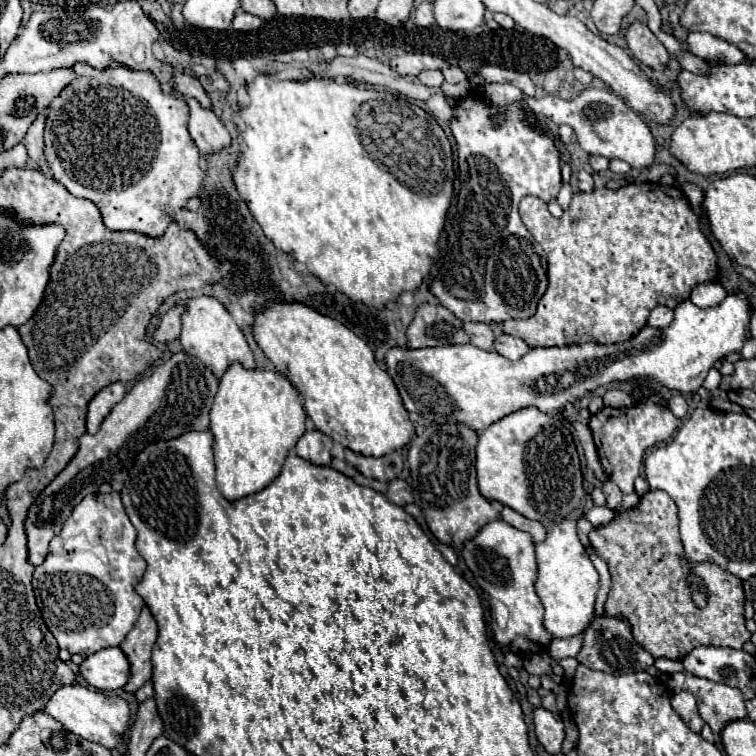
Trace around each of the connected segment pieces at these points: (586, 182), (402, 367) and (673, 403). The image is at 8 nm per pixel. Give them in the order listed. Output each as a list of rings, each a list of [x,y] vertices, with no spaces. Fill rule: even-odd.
[[[579,171],[577,173],[577,187],[583,193],[591,193],[593,191],[593,177],[587,171]]]
[[[737,293],[737,295],[727,295],[717,307],[711,309],[699,309],[691,301],[683,301],[681,305],[677,305],[675,321],[669,327],[665,329],[645,327],[639,331],[639,335],[633,337],[633,341],[623,341],[615,345],[583,343],[583,345],[567,345],[567,347],[533,349],[531,353],[523,355],[519,361],[511,361],[499,353],[483,351],[475,345],[445,345],[445,347],[425,347],[425,349],[391,347],[385,355],[385,367],[391,379],[395,381],[395,385],[399,387],[407,411],[419,413],[421,417],[435,423],[453,423],[455,419],[481,433],[491,423],[503,419],[513,411],[533,405],[539,411],[551,415],[555,411],[563,411],[563,405],[567,401],[577,401],[605,383],[627,381],[631,377],[651,377],[669,389],[693,393],[703,385],[709,369],[721,357],[739,351],[747,341],[747,337],[751,337],[745,327],[749,325],[749,317],[751,317],[751,307],[747,297],[743,293]]]
[[[675,395],[675,397],[671,397],[671,399],[669,399],[669,409],[673,411],[673,415],[675,415],[675,417],[683,419],[683,417],[685,417],[685,413],[687,413],[687,401],[685,401],[681,395]]]

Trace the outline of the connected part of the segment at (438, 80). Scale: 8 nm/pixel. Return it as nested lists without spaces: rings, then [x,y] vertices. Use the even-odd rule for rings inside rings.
[[[423,71],[421,75],[419,75],[419,81],[421,83],[425,83],[425,85],[435,85],[435,87],[439,87],[439,85],[443,85],[443,75],[441,75],[441,71]]]

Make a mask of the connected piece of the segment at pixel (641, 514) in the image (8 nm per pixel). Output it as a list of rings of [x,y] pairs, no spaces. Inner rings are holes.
[[[649,491],[641,497],[641,503],[637,509],[617,515],[609,525],[597,527],[589,533],[591,547],[597,551],[597,555],[607,563],[611,573],[611,589],[609,597],[605,601],[605,615],[621,615],[631,623],[635,641],[649,651],[655,659],[667,657],[667,659],[683,659],[689,651],[693,651],[699,645],[713,645],[713,647],[733,647],[741,649],[743,643],[751,637],[751,633],[745,627],[743,617],[743,585],[741,579],[735,575],[723,571],[721,567],[713,563],[695,563],[691,565],[685,559],[685,551],[679,537],[679,517],[677,517],[677,505],[665,491]],[[689,573],[697,575],[707,593],[707,605],[697,607],[691,599],[693,587],[689,583]]]

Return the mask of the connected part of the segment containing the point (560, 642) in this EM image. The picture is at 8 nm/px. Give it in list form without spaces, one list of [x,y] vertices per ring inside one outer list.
[[[575,635],[571,639],[553,639],[551,641],[551,657],[553,659],[563,659],[563,657],[575,657],[581,649],[581,639],[583,635]]]

